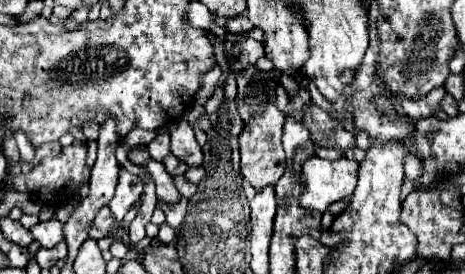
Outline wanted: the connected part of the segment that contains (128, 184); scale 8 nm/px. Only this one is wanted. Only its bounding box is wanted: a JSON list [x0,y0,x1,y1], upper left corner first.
[109,170,141,222]

